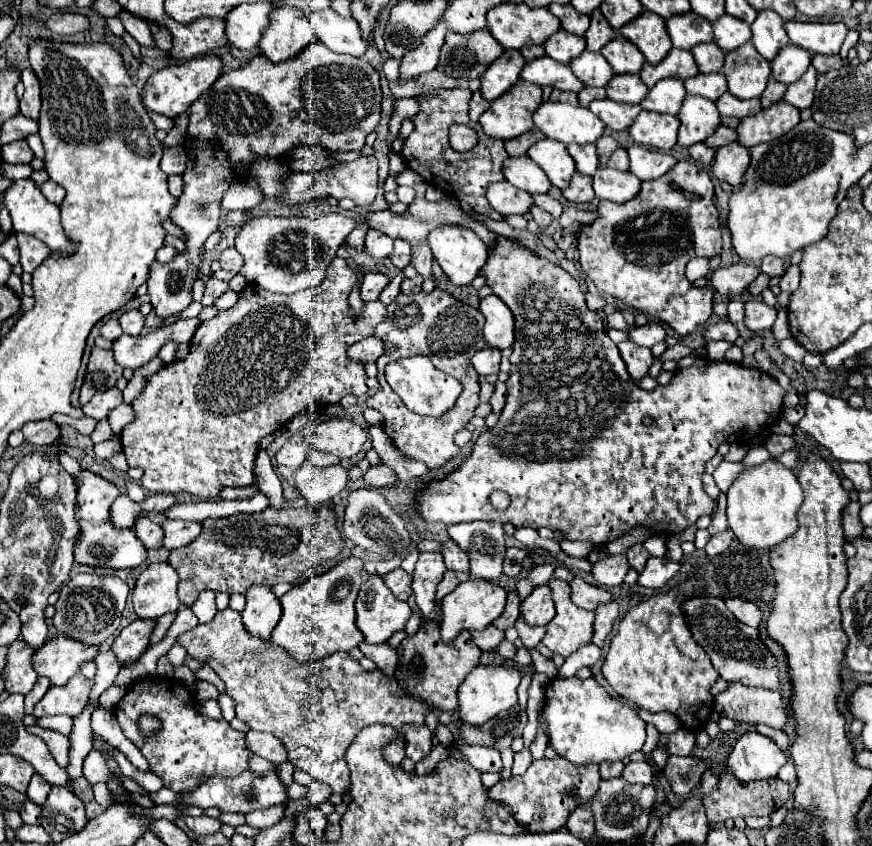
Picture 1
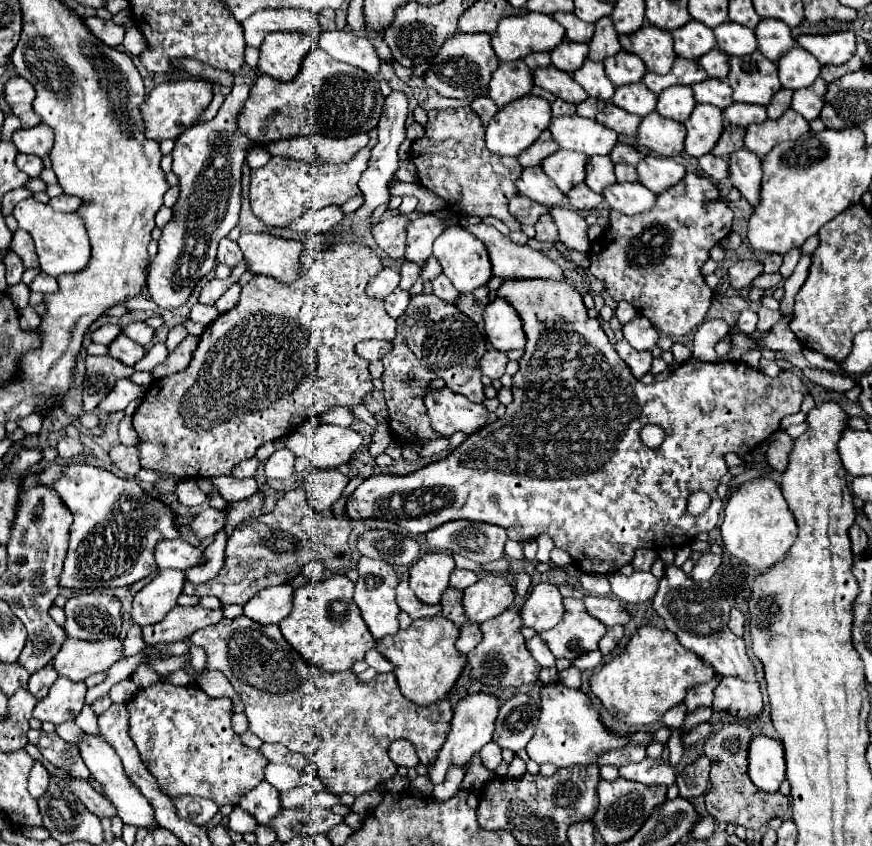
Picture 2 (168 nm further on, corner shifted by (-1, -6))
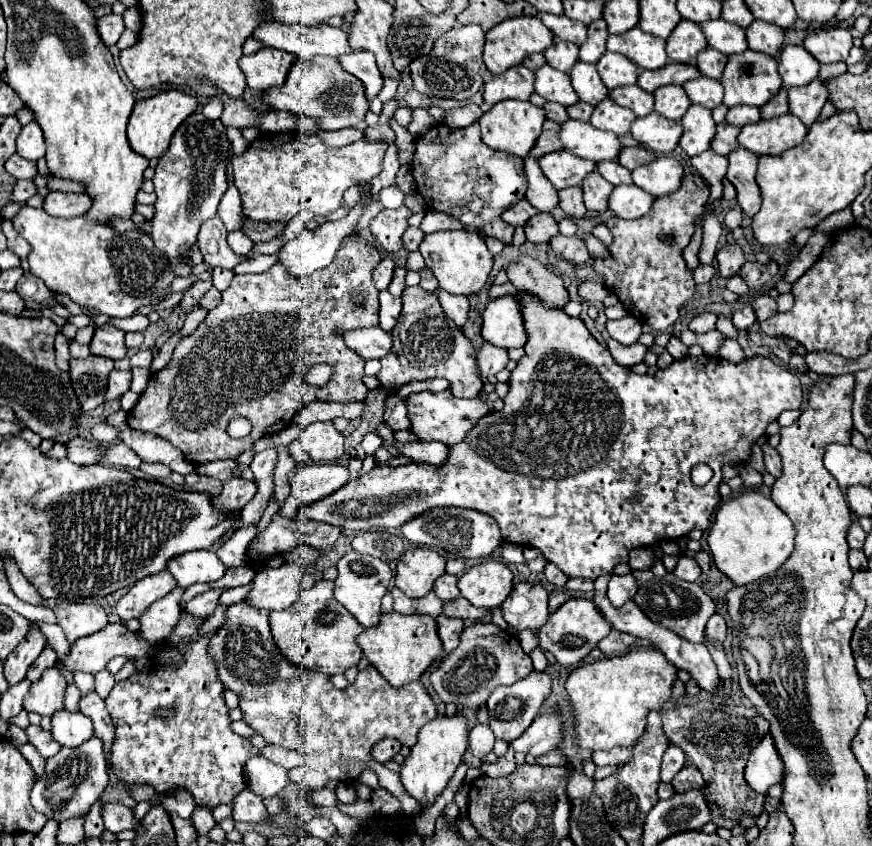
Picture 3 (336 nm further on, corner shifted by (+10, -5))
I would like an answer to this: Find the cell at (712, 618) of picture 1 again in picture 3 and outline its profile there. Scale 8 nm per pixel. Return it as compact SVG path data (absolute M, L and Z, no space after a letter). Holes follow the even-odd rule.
M668 572L664 578L652 578L644 586L640 586L636 596L634 596L634 602L642 608L642 612L650 620L656 620L658 624L664 624L666 628L672 628L672 632L676 632L680 638L690 640L690 642L700 642L700 644L704 642L706 648L710 648L710 652L712 652L712 658L718 666L720 676L724 680L728 680L732 676L732 668L726 660L722 644L708 644L708 640L704 640L704 628L706 628L708 618L716 612L716 604L698 584L676 580L676 576L672 572Z

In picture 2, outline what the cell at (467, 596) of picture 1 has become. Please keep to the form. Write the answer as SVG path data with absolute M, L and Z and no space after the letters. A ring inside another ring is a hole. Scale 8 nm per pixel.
M485 575L463 591L463 611L467 623L485 623L499 617L515 601L513 587L501 575Z

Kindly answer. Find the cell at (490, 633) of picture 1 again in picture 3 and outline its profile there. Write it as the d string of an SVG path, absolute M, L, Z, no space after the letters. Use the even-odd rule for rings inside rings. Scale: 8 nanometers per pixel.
M440 614L436 618L436 624L438 624L438 636L442 640L444 652L452 652L458 646L458 642L460 642L460 634L464 630L464 622L460 618L448 618L448 616Z

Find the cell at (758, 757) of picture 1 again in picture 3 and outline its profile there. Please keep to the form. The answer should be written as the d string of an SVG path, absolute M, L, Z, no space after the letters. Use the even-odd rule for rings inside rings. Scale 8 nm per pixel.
M764 736L764 740L752 750L746 764L746 782L752 790L766 794L770 786L782 784L784 780L784 762L774 746L772 736Z

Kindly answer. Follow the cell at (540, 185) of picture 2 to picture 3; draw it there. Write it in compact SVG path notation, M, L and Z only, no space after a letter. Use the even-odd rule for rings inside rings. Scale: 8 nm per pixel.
M526 158L526 176L528 176L528 190L526 200L540 212L550 212L558 206L558 194L556 188L552 188L552 182L544 176L540 164L536 158Z

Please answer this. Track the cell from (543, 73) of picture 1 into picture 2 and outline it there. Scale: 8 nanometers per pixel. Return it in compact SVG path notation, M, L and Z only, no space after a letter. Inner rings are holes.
M549 65L549 67L539 67L533 71L533 81L535 85L551 91L555 97L563 97L565 101L571 103L581 103L585 101L589 95L575 83L575 79L571 77L571 73L567 71L559 71L557 67Z

